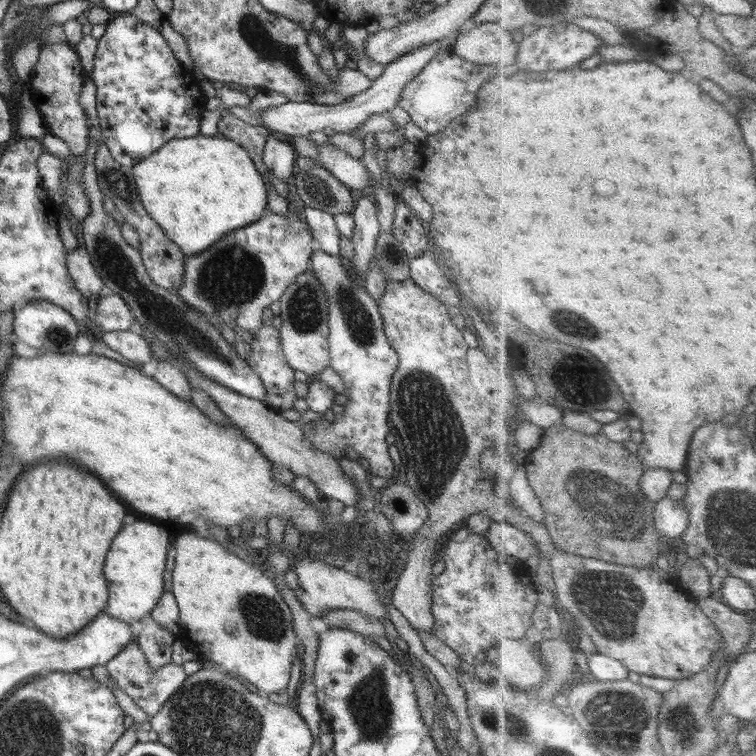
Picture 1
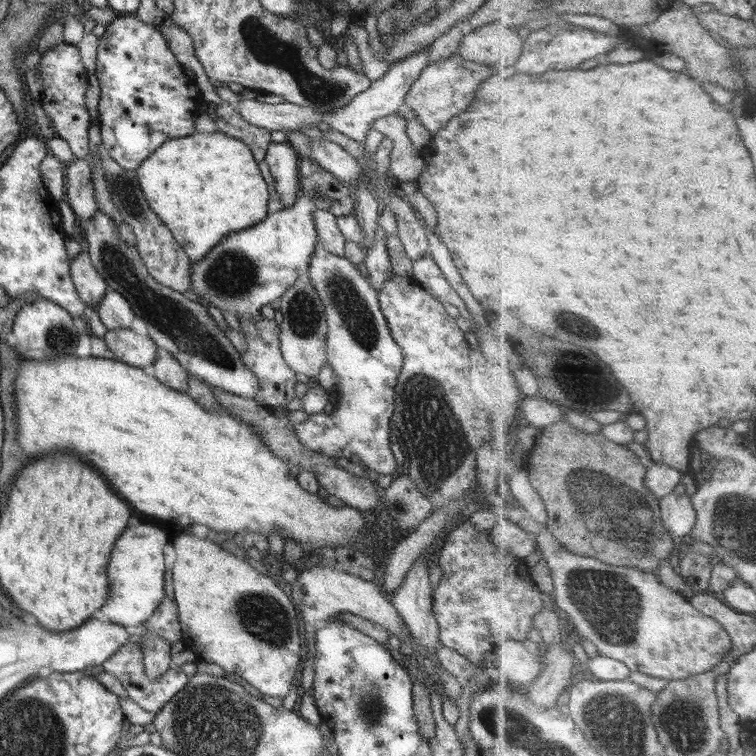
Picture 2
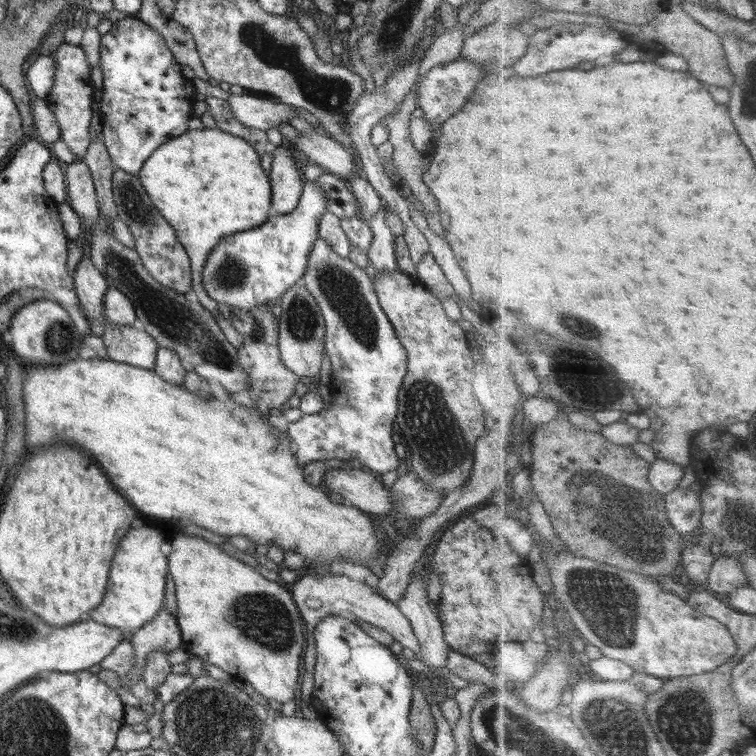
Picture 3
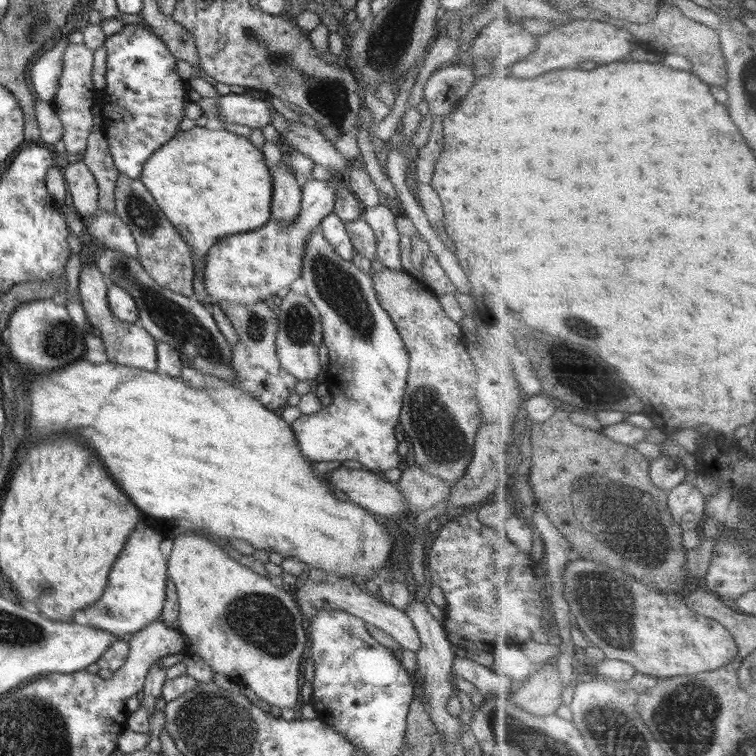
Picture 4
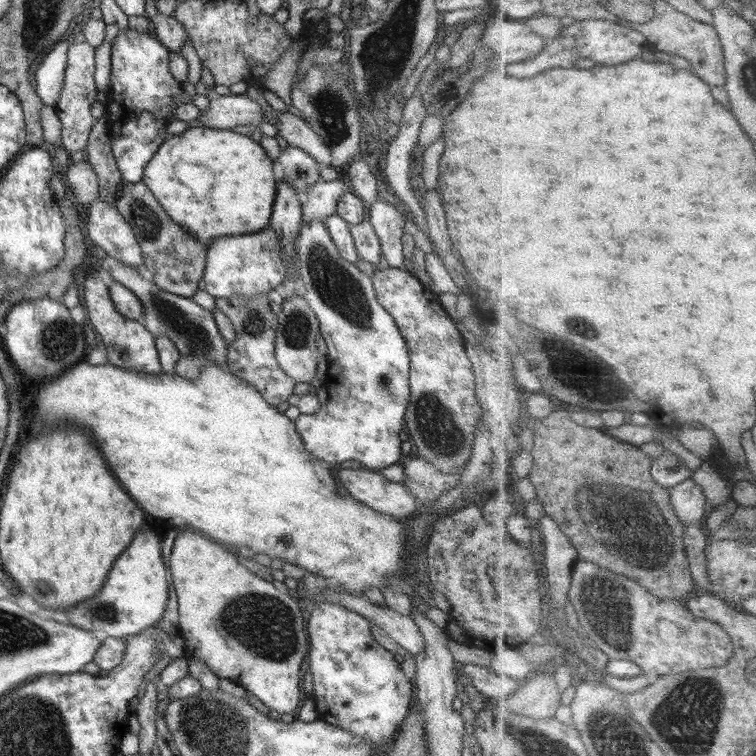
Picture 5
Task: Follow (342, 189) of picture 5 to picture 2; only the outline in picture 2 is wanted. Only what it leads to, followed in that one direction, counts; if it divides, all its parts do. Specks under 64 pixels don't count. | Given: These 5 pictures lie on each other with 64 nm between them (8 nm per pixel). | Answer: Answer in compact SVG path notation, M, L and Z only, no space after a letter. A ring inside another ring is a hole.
M300 193L290 208L268 212L268 216L262 219L262 222L224 236L219 244L216 244L204 256L202 261L191 262L190 291L198 297L198 303L202 303L204 306L214 305L221 311L236 312L239 319L256 319L262 306L281 298L284 291L288 290L300 275L307 274L311 255L318 244L314 215L312 215L314 210L317 210L316 205L312 203L308 194Z

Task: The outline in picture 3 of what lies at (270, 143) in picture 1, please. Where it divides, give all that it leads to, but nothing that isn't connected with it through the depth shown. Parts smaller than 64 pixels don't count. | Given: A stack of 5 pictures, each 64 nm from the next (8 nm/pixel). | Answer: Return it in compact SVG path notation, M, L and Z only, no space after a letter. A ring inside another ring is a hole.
M278 146L272 153L274 157L269 177L272 184L271 203L276 214L288 214L296 210L304 182L300 178L299 167L290 150Z

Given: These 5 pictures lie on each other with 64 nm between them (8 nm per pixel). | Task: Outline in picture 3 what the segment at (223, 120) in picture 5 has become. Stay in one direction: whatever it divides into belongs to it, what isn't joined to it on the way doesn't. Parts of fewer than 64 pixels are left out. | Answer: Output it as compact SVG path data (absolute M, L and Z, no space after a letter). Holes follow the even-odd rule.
M232 93L225 100L228 104L228 109L232 112L234 119L237 119L248 126L257 130L268 131L276 129L277 125L282 122L287 122L290 116L306 114L296 107L280 102L272 102L269 99L262 99L251 95L238 95Z

